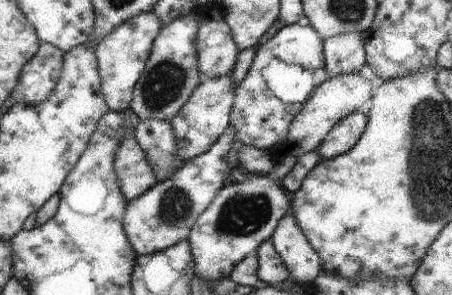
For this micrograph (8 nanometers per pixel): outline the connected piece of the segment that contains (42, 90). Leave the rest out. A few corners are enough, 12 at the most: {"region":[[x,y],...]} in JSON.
{"region":[[43,43],[25,68],[18,91],[29,105],[56,90],[66,53]]}

